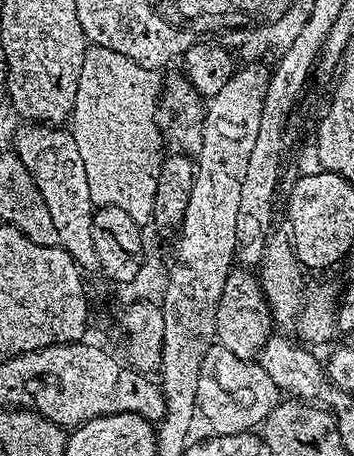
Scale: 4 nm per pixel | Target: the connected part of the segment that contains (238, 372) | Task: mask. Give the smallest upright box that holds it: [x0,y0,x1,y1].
[197,342,284,436]

